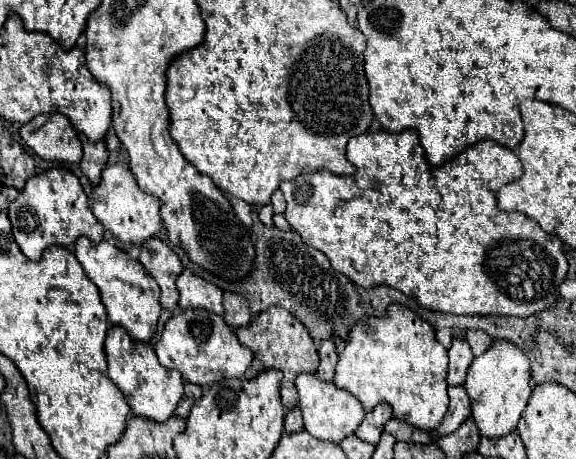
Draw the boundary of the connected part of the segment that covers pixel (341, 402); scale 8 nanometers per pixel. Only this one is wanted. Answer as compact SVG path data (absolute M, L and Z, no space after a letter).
M314 373L298 375L296 389L300 395L298 407L304 417L304 429L320 441L340 443L344 437L352 435L358 429L358 425L362 423L362 419L366 415L364 409L360 407L360 401L352 399L352 395L348 395L348 391L340 391L338 387L334 387L334 383L320 381Z

